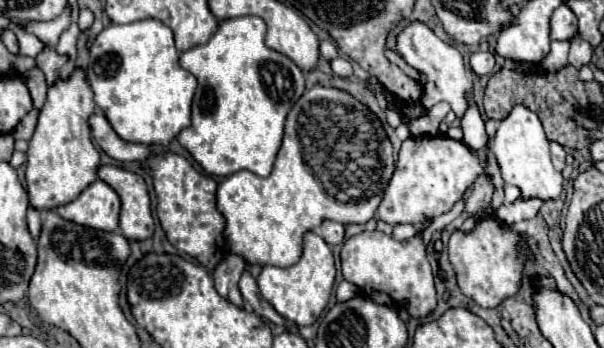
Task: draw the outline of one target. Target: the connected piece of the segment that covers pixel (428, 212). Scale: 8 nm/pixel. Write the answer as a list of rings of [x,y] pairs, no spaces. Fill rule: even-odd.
[[[409,137],[399,149],[395,173],[385,189],[375,217],[393,225],[421,225],[451,211],[481,173],[483,167],[477,155],[463,141],[455,141],[449,137]]]

